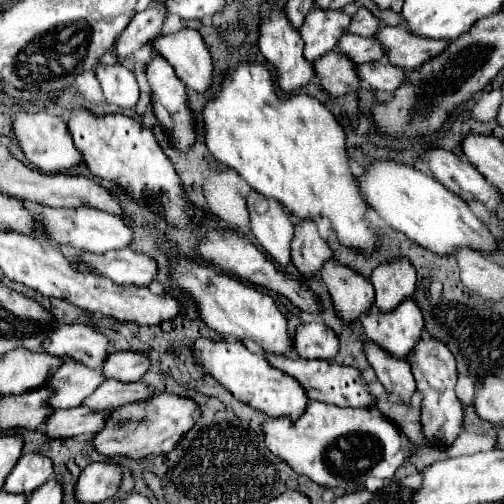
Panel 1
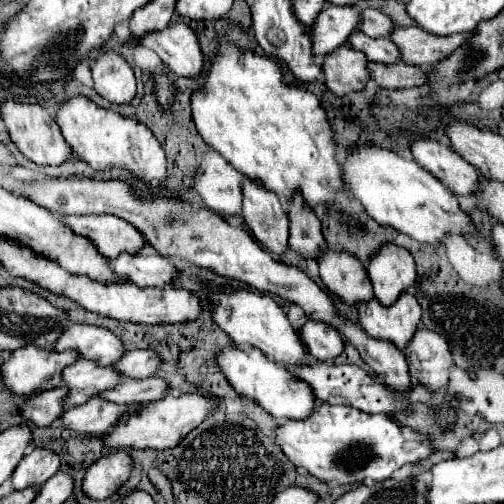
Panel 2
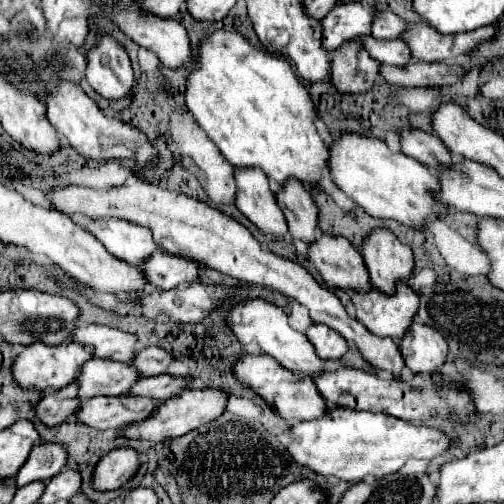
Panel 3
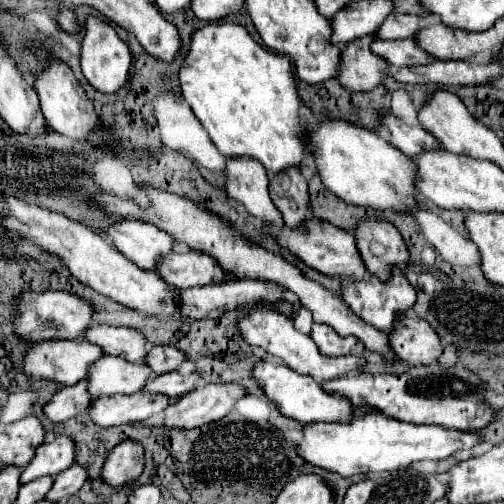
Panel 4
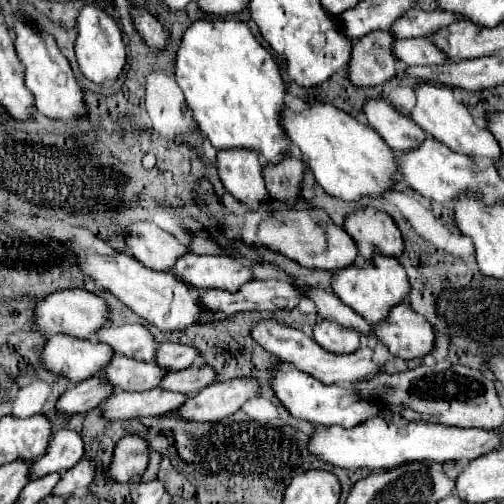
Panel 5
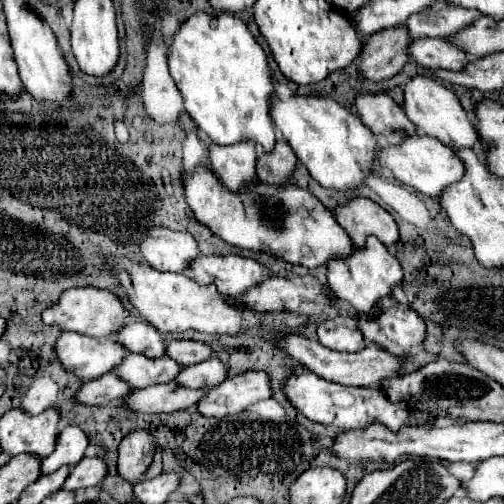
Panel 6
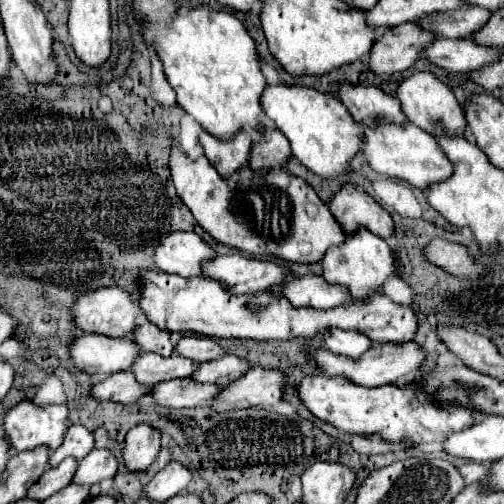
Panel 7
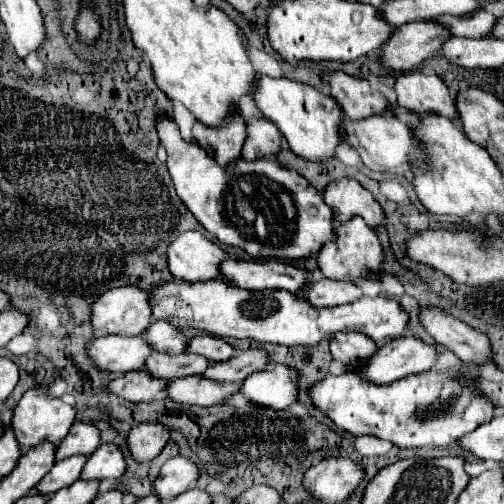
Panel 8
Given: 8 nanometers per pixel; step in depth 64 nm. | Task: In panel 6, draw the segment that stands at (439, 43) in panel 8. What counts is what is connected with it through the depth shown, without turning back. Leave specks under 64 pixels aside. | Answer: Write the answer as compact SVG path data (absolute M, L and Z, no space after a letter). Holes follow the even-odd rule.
M386 28L366 38L364 52L360 54L360 72L368 80L386 80L398 74L410 60L408 46L412 44L408 28Z

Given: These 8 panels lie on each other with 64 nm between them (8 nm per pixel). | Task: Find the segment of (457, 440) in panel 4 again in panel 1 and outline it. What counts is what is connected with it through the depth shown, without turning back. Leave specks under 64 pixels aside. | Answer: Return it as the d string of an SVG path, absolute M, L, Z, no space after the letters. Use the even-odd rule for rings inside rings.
M310 402L304 416L296 422L286 416L266 420L264 436L268 448L286 460L294 472L308 476L324 488L344 488L346 492L362 488L370 474L380 480L390 480L394 472L418 452L418 446L380 410L368 412L364 408L340 408L320 402Z

